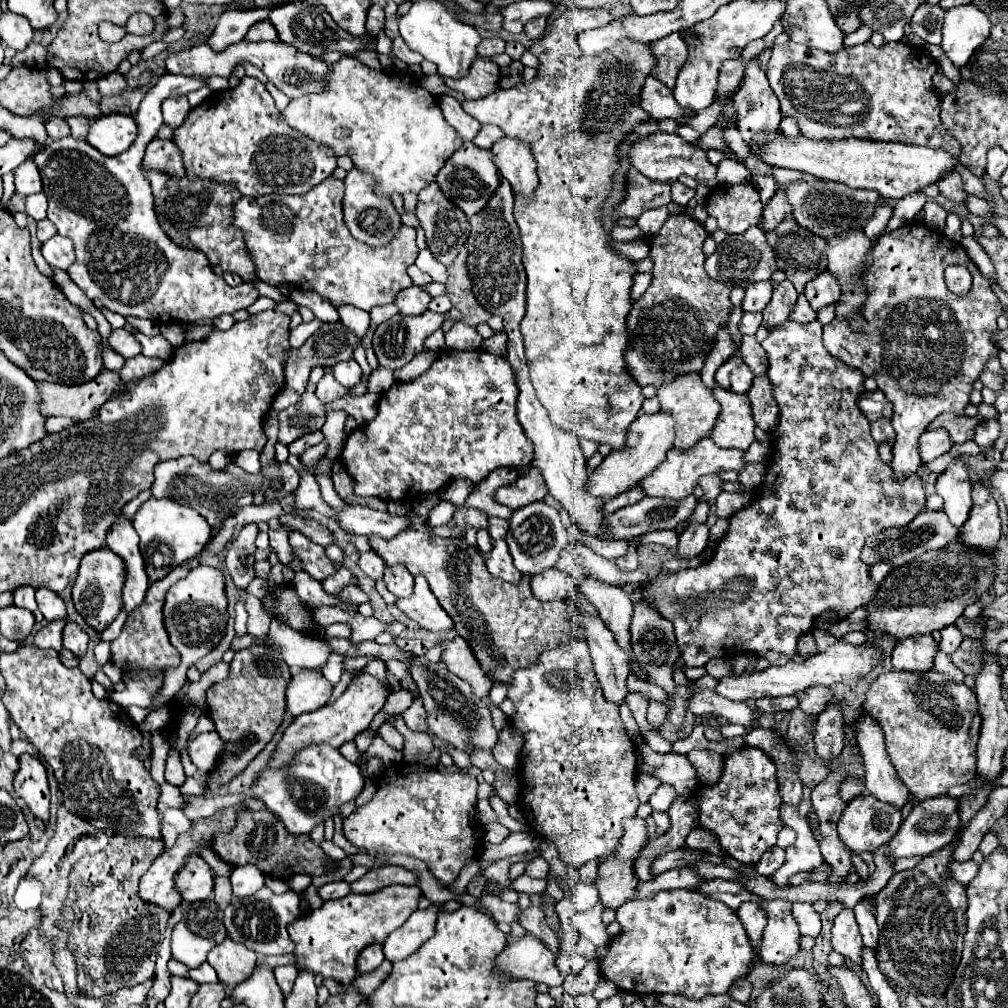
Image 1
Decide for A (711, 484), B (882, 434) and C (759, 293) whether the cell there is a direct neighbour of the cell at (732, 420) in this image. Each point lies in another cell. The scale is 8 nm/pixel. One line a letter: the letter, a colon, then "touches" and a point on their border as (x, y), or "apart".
A: apart
B: apart
C: apart

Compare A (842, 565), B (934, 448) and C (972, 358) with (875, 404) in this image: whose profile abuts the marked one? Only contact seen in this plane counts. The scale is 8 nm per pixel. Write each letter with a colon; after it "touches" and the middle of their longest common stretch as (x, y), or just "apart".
A: touches (860, 410)
B: apart
C: touches (889, 400)

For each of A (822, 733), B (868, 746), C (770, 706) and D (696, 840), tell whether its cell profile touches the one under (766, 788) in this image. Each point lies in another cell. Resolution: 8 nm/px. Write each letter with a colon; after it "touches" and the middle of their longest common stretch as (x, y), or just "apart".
A: apart
B: apart
C: apart
D: touches (716, 837)

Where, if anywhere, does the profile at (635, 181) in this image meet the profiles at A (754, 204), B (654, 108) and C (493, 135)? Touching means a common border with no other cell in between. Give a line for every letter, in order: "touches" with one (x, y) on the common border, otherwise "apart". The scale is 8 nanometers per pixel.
A: apart
B: apart
C: apart

